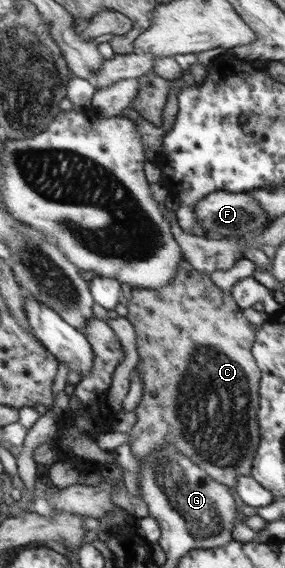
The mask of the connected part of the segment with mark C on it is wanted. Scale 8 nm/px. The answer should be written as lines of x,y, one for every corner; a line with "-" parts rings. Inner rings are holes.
188,262
181,265
170,284
154,290
132,290
132,300
126,305
126,318
135,329
140,360
131,373
138,371
142,377
142,396
135,408
137,421
128,432
128,442
140,462
150,453
162,453
166,442
174,443
178,452
188,457
193,465
233,490
239,477
251,476
257,457
261,372
252,354
256,325
242,316
234,298
222,296
230,294
222,292
208,273
195,270

